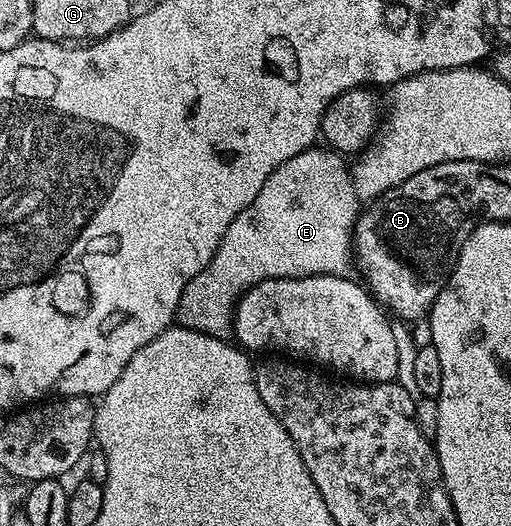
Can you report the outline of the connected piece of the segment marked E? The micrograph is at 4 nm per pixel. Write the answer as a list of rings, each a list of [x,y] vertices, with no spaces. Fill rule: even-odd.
[[[314,147],[271,171],[267,183],[259,187],[259,195],[227,227],[213,262],[187,283],[179,299],[176,324],[228,338],[234,332],[237,302],[254,285],[280,277],[348,274],[354,260],[352,232],[359,198],[345,161],[342,154],[328,147]]]

